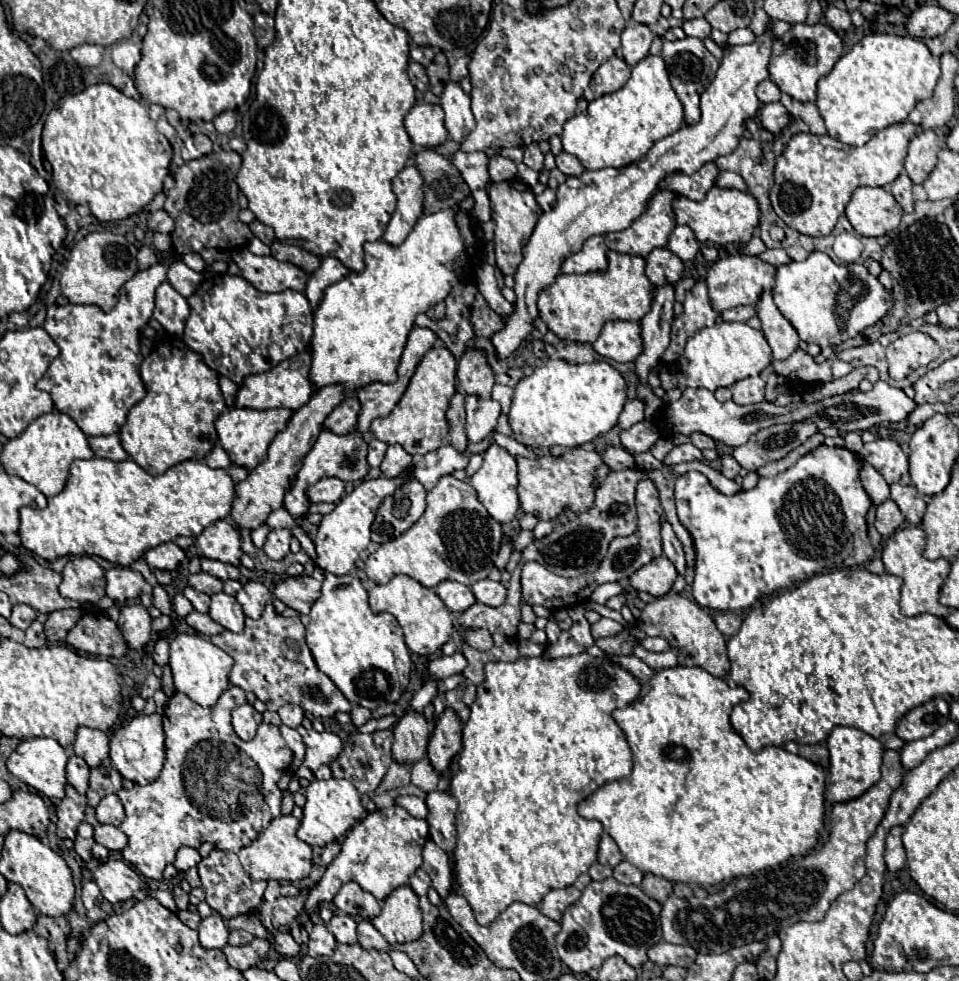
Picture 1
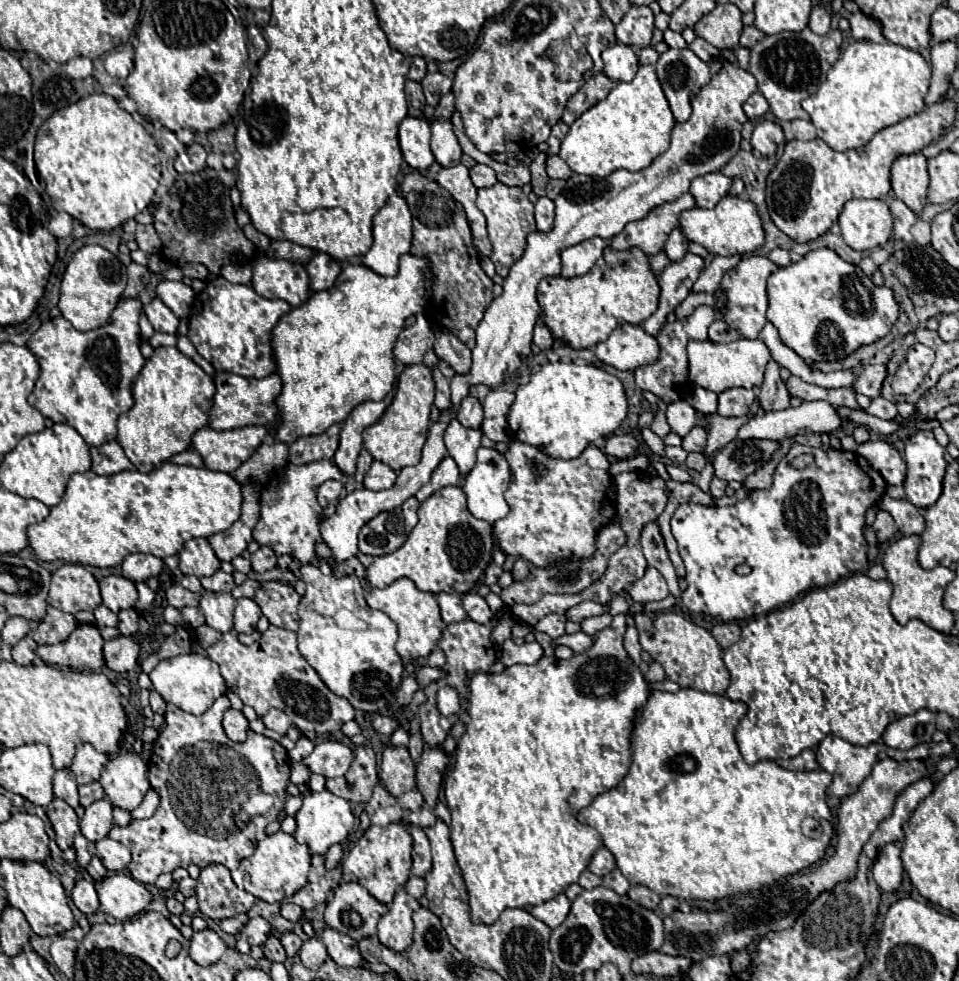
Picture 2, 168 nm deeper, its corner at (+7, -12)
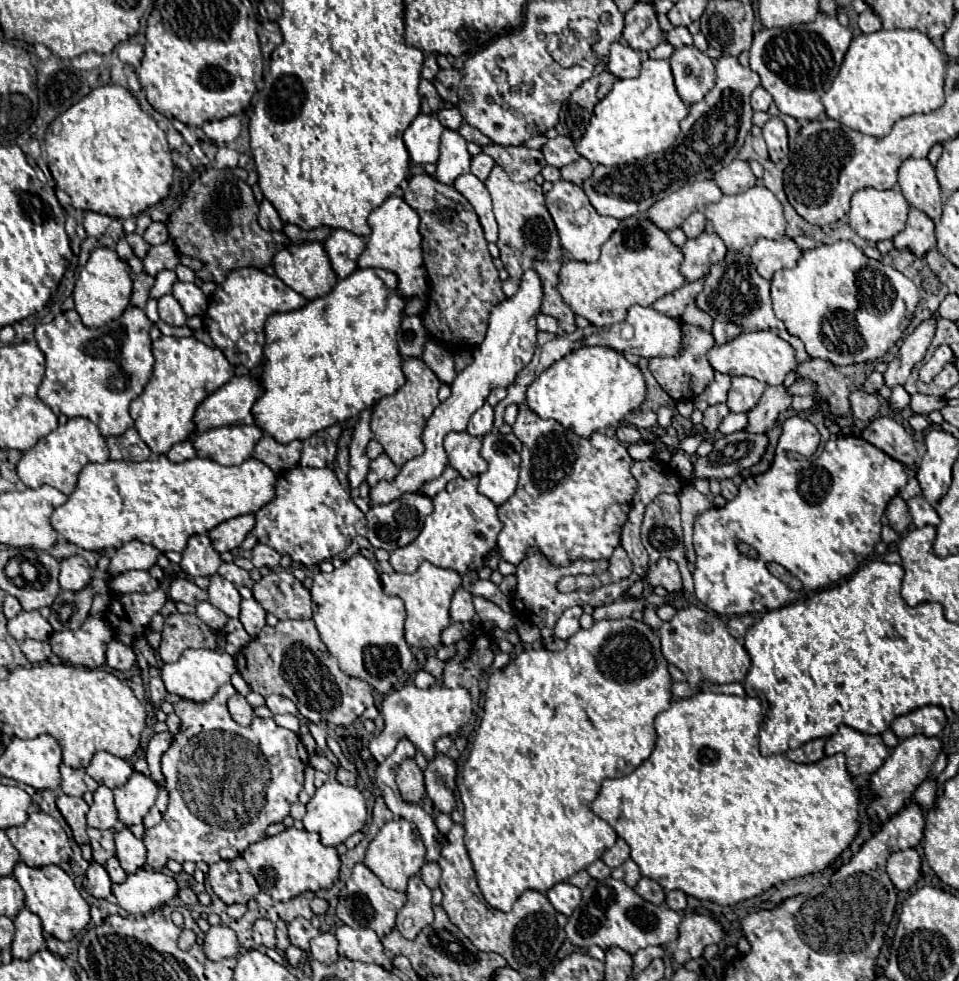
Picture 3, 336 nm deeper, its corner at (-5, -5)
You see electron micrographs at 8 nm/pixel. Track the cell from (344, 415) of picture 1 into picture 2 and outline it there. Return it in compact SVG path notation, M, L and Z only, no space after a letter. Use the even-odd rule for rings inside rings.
M332 424L326 432L318 436L298 438L290 444L290 462L292 464L310 464L318 460L332 460L340 440L340 424Z

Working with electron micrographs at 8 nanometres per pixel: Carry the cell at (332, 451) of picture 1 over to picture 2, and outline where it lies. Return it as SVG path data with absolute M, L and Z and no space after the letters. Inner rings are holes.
M330 460L312 462L306 466L286 464L284 468L276 470L260 490L260 520L252 530L252 538L256 538L260 546L270 546L276 556L288 554L302 564L312 562L316 556L316 544L322 542L320 524L324 520L316 492L322 482L332 478L342 480L342 472Z

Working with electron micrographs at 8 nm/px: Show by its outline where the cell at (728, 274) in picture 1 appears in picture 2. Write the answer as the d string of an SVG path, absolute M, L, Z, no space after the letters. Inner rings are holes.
M764 254L756 256L744 256L732 270L728 270L720 282L720 288L726 290L728 302L724 310L724 322L738 330L742 338L758 338L762 326L766 324L766 308L768 308L768 296L766 296L766 278L778 270L778 266Z

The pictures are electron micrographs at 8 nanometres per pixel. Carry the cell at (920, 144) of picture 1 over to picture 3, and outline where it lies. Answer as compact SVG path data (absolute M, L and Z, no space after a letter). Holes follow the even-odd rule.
M906 159L898 173L898 185L910 205L924 211L932 221L942 215L942 191L934 165L924 159Z

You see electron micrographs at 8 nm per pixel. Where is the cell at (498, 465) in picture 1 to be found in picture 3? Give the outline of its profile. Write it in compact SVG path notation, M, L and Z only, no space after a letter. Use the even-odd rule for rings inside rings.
M494 429L482 437L480 453L488 461L488 471L480 475L478 491L488 497L496 507L506 503L516 491L520 449L522 443L516 439L514 433L502 435Z

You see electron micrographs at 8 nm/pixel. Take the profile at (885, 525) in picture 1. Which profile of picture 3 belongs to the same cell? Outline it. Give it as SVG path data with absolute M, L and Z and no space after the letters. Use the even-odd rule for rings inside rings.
M896 495L896 497L888 503L888 507L886 507L886 517L888 517L890 527L892 527L894 531L898 531L898 533L904 533L904 531L910 527L910 523L912 523L912 517L910 517L910 513L908 513L906 501L904 501L900 495Z

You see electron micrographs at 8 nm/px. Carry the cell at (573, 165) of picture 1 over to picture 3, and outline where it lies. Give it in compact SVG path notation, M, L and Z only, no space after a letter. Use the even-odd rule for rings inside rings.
M558 135L556 139L548 139L548 143L542 147L542 153L546 157L546 163L558 169L580 159L580 155L574 149L574 141L564 135Z

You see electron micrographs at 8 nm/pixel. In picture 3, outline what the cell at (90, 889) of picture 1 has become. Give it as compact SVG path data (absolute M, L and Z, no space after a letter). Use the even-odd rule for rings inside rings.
M90 863L82 885L96 899L108 899L110 897L110 887L112 887L110 877L108 877L106 869L98 863Z

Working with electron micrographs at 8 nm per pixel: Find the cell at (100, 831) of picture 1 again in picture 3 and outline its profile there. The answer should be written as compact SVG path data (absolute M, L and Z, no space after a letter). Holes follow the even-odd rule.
M120 829L114 833L116 857L126 873L134 873L146 863L146 847L142 839L136 839L130 829Z

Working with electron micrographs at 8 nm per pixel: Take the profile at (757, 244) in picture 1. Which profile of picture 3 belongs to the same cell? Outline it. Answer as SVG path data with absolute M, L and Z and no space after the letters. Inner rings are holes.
M698 279L690 285L684 285L680 289L676 289L674 293L658 299L652 307L662 313L662 315L670 315L670 317L680 317L688 303L692 303L698 297L698 291L702 291L704 287L704 279Z

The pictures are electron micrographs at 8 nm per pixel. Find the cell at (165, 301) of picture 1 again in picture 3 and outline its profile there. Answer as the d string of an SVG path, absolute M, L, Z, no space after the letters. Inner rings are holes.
M164 295L158 299L158 313L160 319L168 325L186 325L186 313L180 307L180 303L174 299L174 295Z

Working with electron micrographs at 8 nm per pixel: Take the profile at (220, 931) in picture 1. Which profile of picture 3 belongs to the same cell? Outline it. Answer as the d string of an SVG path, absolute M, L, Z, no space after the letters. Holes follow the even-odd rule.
M226 925L210 927L204 939L204 953L210 961L222 961L226 957L234 957L238 955L238 951L240 951L238 937L230 927Z

